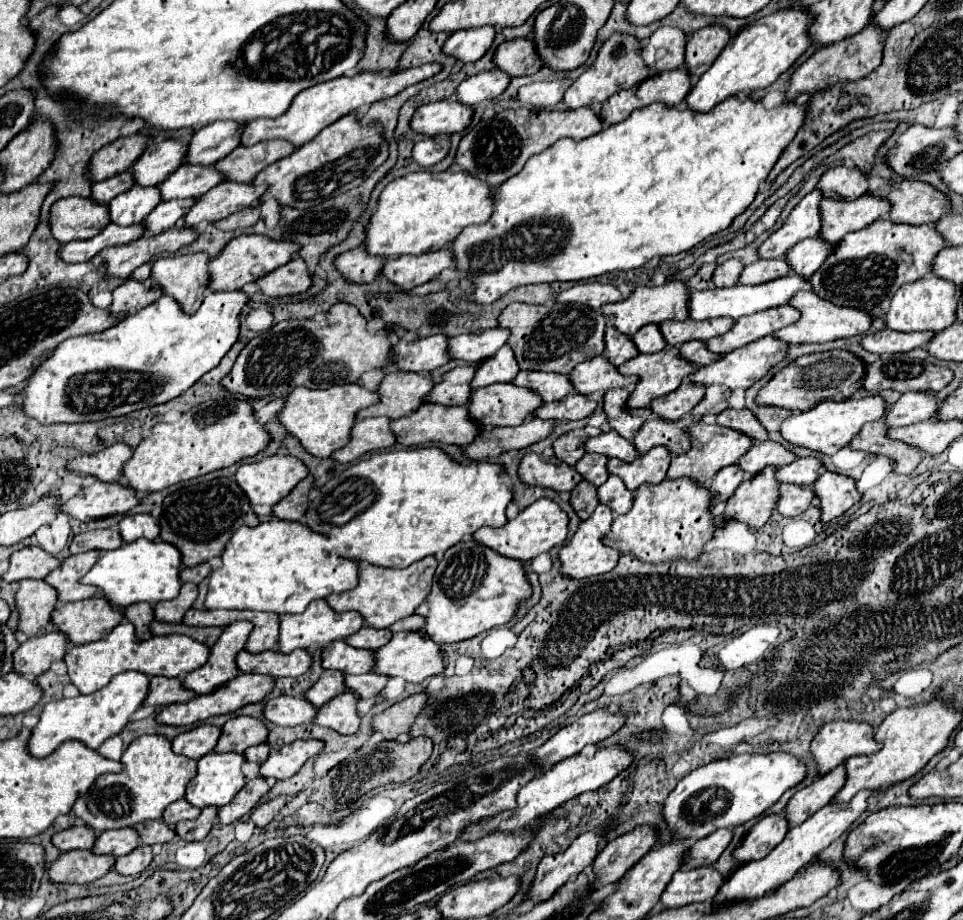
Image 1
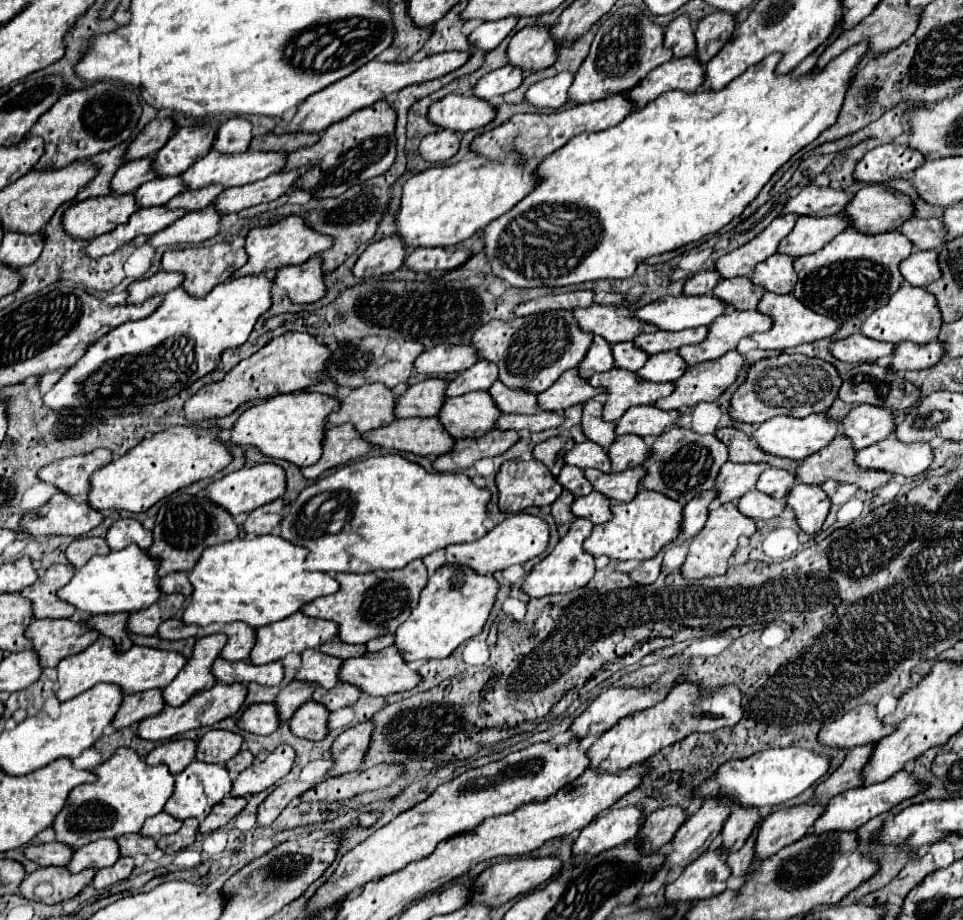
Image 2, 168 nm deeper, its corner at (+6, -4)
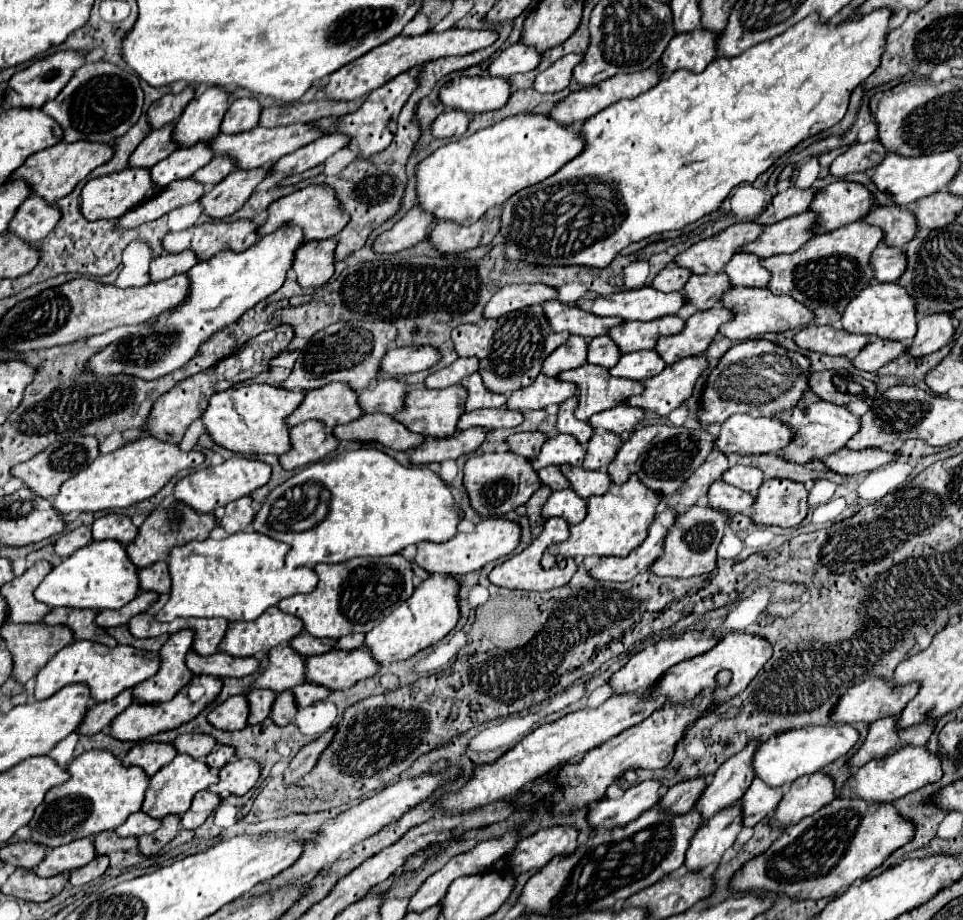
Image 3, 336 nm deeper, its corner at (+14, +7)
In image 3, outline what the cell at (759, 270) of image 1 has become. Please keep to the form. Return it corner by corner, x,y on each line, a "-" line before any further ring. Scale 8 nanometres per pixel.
726,273
692,275
686,281
682,295
686,297
686,303
694,305
698,311
706,311
706,309
720,305
720,297
728,289
730,289
730,281
728,281

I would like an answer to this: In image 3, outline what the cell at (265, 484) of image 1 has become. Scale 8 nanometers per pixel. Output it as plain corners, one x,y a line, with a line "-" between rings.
232,457
216,467
206,467
188,473
174,485
174,499
190,505
190,509
198,513
212,513
216,507
224,507
238,497
250,495
254,489
266,485
270,479
270,465
246,457

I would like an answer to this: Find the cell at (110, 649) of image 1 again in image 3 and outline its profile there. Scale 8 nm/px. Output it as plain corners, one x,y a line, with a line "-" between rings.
76,641
66,645
62,651
58,651
42,671
36,675
36,687
34,697
36,699
48,699
56,691
60,691
66,685
72,683
84,683
90,687
90,697
98,703
110,701
124,689
132,689
140,681
150,679
160,669
160,657
156,653
148,651
136,651
128,645
116,645
114,649
94,643
94,641

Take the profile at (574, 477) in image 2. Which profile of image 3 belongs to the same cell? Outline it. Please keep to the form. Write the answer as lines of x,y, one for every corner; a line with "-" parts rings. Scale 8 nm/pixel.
554,465
538,471
538,477
540,477
540,483
546,485
546,487
550,487
552,491
560,491
560,489
566,489
566,487
570,485
570,483
566,481
566,477
564,477
564,475
558,471
558,467
554,467

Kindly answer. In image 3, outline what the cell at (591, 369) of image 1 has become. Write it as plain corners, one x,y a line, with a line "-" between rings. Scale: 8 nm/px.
540,375
530,387
514,391
508,397
506,407
514,409
514,411
544,409
548,405
560,405
562,401
566,401
574,393
576,393
574,383
564,383
564,381
558,381
554,377

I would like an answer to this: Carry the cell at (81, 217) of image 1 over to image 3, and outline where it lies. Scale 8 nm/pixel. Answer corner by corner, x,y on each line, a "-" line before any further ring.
128,167
118,173
96,177
96,179
90,179
82,189
82,215
88,221
122,217
122,213
128,213
144,199
154,197
156,191
158,191
158,185
150,181
150,169
142,169
142,167

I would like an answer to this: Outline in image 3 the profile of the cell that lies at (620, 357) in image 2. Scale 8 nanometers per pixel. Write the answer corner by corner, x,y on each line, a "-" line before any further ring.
608,335
594,337
588,343
588,357
586,357
588,363
610,369
610,367
614,367
618,363
618,359
620,359
620,351
618,351
616,343
610,341

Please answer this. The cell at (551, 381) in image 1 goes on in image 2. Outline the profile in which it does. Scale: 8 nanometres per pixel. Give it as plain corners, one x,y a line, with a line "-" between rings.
500,380
492,384
488,390
496,402
496,406
504,414
538,414
538,394
532,392
518,392
518,388
506,388

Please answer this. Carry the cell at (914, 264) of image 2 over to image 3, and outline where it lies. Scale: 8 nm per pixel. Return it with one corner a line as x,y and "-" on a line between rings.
884,243
874,249
874,257
870,257
870,265
874,265
874,279
878,283
894,283
906,271
906,255
902,249
886,247

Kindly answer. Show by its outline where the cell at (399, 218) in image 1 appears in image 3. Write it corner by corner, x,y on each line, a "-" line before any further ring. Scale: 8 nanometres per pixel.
516,113
470,137
436,149
418,165
418,205
438,221
476,223
490,207
502,205
512,193
544,181
584,151
576,129
556,123
550,115

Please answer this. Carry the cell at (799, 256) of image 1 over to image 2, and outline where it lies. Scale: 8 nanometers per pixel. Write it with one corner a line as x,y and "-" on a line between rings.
774,254
760,262
752,272
752,282
764,286
774,294
788,294
794,290
798,274
794,274
794,258

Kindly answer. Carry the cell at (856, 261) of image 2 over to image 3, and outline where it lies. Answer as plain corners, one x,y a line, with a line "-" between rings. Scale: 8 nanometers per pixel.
864,221
844,225
824,235
814,235
796,253
772,255
768,259
762,259
762,267
770,269
772,275
768,289
778,295
790,295
802,305
846,307
848,301
854,299
874,277
870,255
878,247
882,237
882,229

